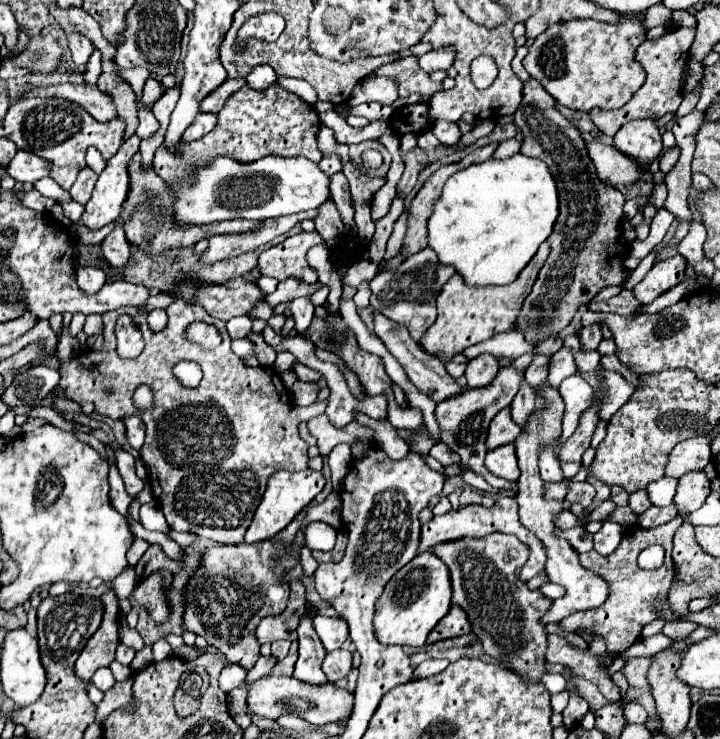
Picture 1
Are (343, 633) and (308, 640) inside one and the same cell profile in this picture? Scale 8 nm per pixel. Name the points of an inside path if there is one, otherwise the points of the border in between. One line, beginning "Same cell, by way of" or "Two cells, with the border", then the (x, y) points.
Two cells, with the border (317, 612), (313, 624), (328, 653)

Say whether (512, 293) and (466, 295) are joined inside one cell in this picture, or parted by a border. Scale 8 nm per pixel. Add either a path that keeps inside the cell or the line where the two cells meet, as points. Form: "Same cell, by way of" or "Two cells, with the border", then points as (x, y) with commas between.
Same cell, by way of (488, 294)

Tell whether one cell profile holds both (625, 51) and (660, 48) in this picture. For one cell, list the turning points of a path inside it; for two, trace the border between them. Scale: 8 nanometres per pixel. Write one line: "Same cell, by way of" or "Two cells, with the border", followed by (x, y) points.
Two cells, with the border (639, 90), (645, 83), (646, 70), (643, 68), (643, 65), (640, 65), (635, 60), (635, 54), (637, 48), (646, 40)

